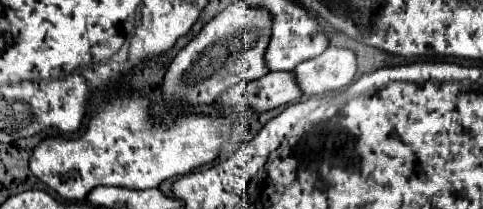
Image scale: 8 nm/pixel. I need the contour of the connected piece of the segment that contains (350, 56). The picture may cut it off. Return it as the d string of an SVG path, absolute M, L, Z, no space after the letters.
M329 46L313 60L301 62L293 74L295 82L305 96L321 96L341 90L353 82L357 72L355 54L347 48Z

